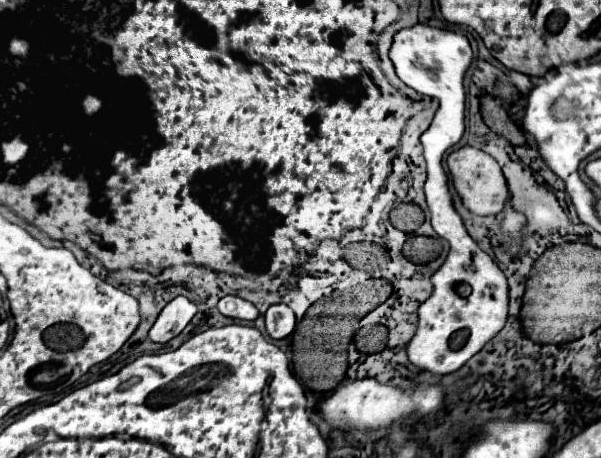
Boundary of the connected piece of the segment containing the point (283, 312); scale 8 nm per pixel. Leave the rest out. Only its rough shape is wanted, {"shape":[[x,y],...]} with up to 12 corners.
{"shape":[[283,303],[271,305],[265,325],[271,339],[295,329],[295,313]]}

